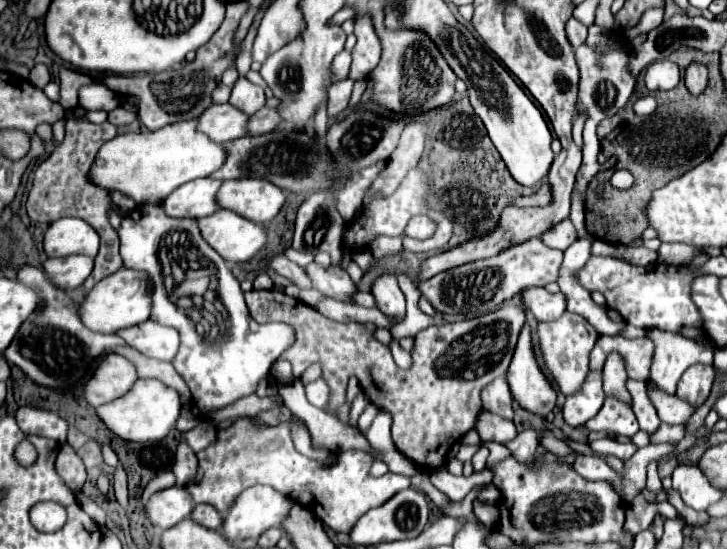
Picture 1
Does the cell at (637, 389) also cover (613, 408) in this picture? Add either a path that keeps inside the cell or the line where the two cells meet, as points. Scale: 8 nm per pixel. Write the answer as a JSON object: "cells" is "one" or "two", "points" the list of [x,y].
{"cells":"two","points":[[631,404],[632,410],[634,411],[636,419],[638,420],[640,429]]}

